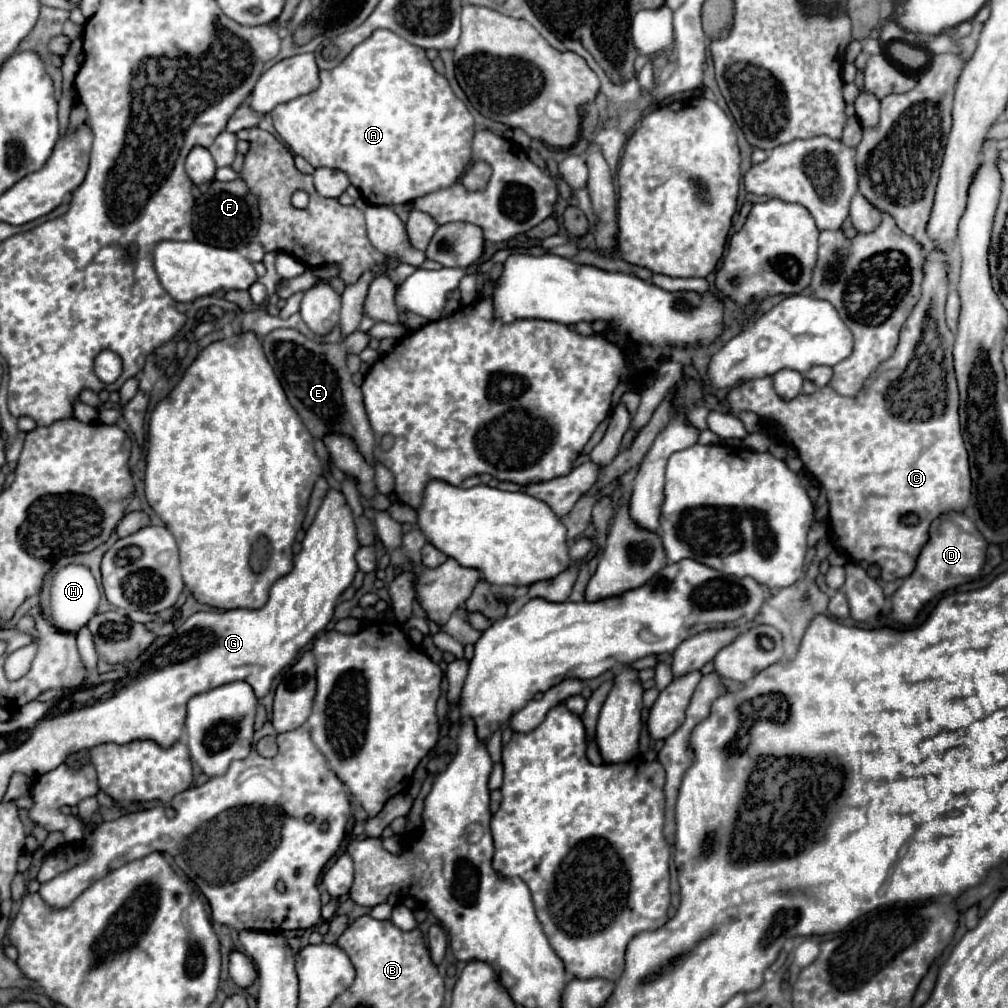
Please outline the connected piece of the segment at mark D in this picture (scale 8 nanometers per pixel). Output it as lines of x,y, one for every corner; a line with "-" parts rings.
944,512
930,526
930,540
924,544
914,572
904,580
904,584
892,596
892,614
900,624
914,622
920,608
934,596
966,584
976,578
984,564
986,538
976,530
974,522
962,512

